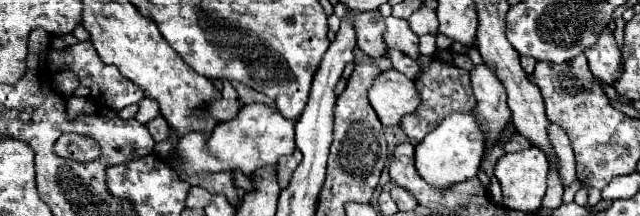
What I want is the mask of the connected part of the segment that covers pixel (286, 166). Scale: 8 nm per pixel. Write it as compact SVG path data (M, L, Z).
M294 150L290 156L282 156L282 158L278 160L276 172L278 172L278 184L280 184L280 188L286 188L286 186L288 186L288 182L290 182L290 178L292 178L294 170L298 168L300 160L302 160L300 150Z

